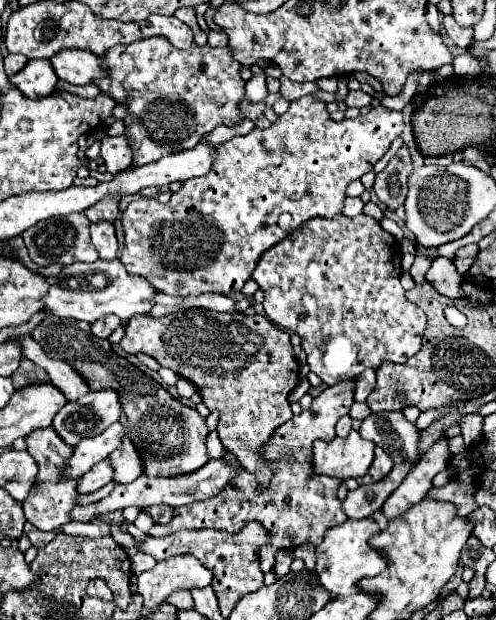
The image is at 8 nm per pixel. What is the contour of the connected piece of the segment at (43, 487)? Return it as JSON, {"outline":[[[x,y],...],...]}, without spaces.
{"outline":[[[52,427],[36,429],[34,433],[28,433],[26,443],[28,443],[28,453],[38,463],[38,483],[32,487],[32,493],[28,495],[28,499],[22,503],[24,517],[40,531],[52,531],[70,521],[70,511],[76,507],[76,499],[78,499],[78,491],[76,491],[78,479],[58,481],[64,461],[68,461],[72,455],[72,447],[66,445]]]}

